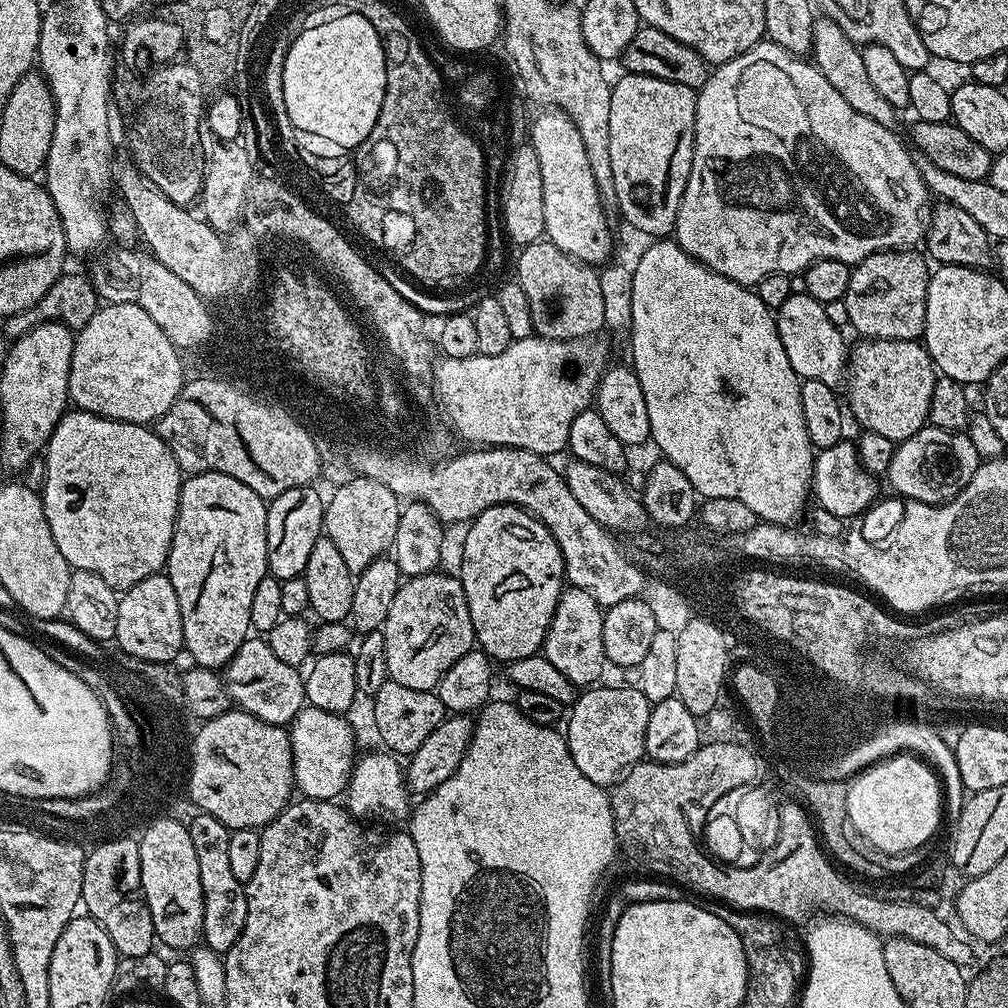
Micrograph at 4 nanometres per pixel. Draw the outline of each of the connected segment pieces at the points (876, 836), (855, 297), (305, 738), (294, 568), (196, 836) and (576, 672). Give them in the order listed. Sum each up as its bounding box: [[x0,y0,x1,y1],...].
[[846,754,942,853],[843,250,930,340],[288,706,357,800],[266,487,325,580],[187,812,248,954],[542,587,606,688]]

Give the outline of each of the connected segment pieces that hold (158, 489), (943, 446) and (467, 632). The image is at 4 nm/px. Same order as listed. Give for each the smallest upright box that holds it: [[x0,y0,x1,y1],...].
[[42,410,182,590],[886,426,982,506],[382,570,476,692]]

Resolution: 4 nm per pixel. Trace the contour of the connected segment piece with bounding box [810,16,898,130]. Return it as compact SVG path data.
M827 16L817 17L814 28L814 42L812 43L811 57L813 63L819 69L823 77L830 82L830 86L842 95L842 98L860 114L866 114L868 118L886 126L887 129L897 129L898 110L886 98L878 93L878 90L870 83L866 65L862 61L862 50L859 45L853 43L842 28Z

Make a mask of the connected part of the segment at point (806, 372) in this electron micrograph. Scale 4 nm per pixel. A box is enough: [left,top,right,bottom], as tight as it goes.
[775,290,849,386]

